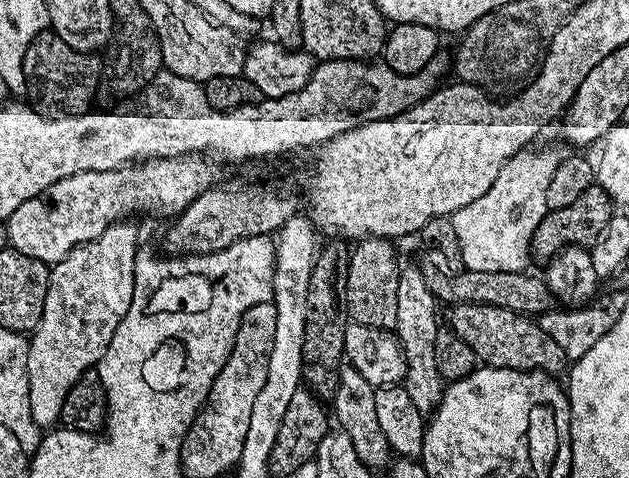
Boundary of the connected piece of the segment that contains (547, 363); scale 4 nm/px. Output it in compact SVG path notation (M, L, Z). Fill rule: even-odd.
M461 304L450 307L449 313L449 329L457 332L457 336L473 348L476 359L482 365L510 370L541 370L552 376L564 373L565 359L561 348L557 348L553 336L540 328L534 317L485 304Z

